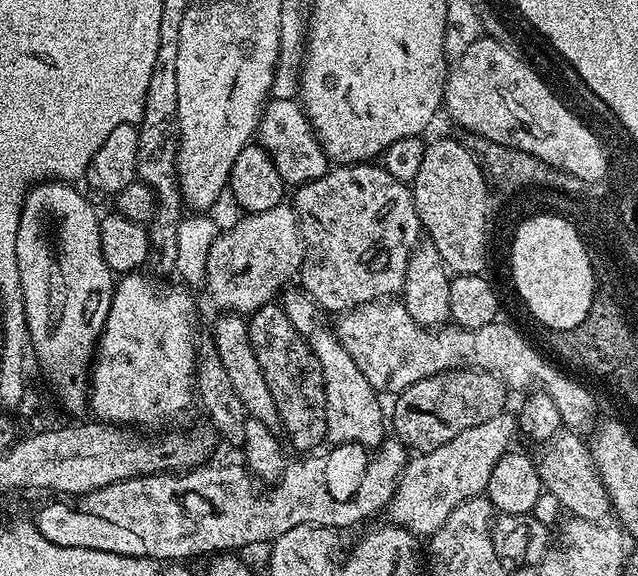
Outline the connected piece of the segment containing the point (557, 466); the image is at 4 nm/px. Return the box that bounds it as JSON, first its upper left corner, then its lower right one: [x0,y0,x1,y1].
[536,431,612,523]

